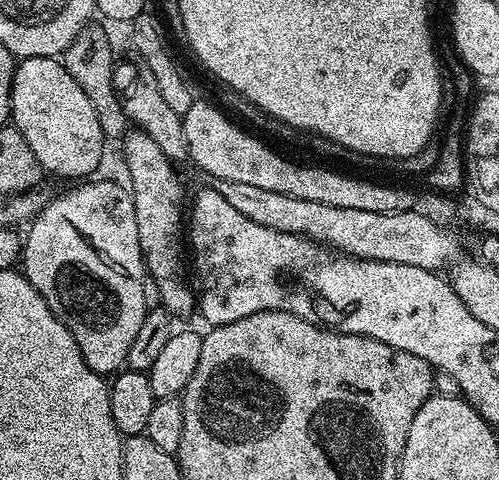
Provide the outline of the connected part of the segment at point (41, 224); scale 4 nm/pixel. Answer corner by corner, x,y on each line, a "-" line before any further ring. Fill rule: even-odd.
96,180
78,183
81,184
78,188
73,188
70,192
55,197
54,200
52,197
46,203
45,209
38,216
33,217
28,225
29,233
26,231
23,236
23,274
29,279
31,286
35,286
35,290
39,290
39,294
45,299
47,306
51,306
51,310
57,315
59,322
63,322
63,326
67,326
67,330
71,330
71,334
83,354
83,362
87,362
90,370
102,374
116,374
126,367
125,359
131,350
131,342
135,342
135,334
139,334
139,326
143,326
145,321
147,307
143,302
143,282
147,273
145,259
141,256
139,246
139,222
135,222
135,202
132,191
124,183
121,185
116,184
113,180

